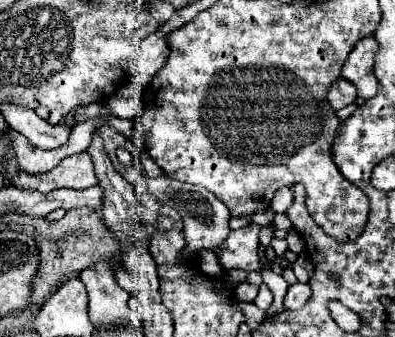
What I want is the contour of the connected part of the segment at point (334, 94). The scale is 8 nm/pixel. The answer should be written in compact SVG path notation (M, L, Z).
M344 77L338 79L338 83L334 83L334 87L330 87L328 91L328 99L330 99L330 105L338 111L350 103L354 103L354 99L358 97L358 91L354 89L354 85L350 81L346 81Z

